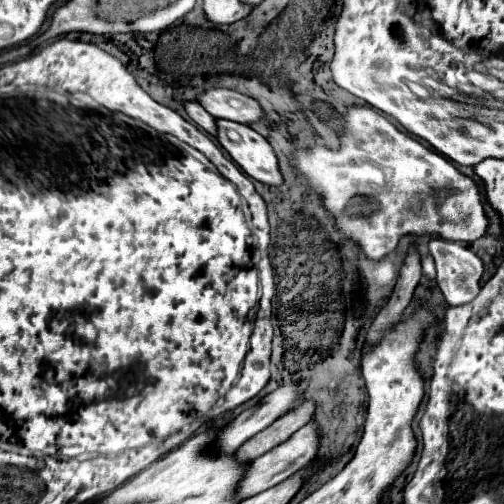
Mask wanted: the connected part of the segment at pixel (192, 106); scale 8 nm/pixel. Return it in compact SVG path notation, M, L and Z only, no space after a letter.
M186 101L186 103L184 103L184 111L186 111L188 117L190 117L196 125L200 125L204 131L208 131L210 135L216 135L216 119L214 119L208 111L204 111L196 101Z

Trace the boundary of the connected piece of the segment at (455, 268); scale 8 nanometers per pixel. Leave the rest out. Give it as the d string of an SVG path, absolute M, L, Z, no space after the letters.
M432 239L430 253L436 263L436 283L442 291L442 295L446 297L448 305L464 305L466 301L472 301L480 291L480 277L484 273L482 261L468 247L458 245L454 241Z

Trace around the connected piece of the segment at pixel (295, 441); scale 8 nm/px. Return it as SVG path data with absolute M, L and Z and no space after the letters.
M304 425L288 441L284 441L276 449L264 453L262 457L254 459L246 467L242 479L236 483L236 499L248 499L252 495L258 495L258 493L262 493L262 491L278 485L278 483L282 483L284 479L288 479L290 475L294 475L298 469L306 467L314 459L314 453L318 453L318 441L316 439L318 437L314 437L314 425Z

